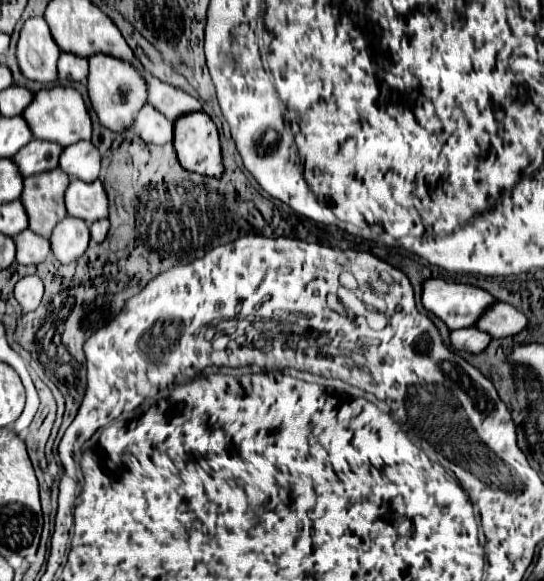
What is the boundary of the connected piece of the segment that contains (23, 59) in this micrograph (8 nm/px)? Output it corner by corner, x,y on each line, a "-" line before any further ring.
27,19
17,41
17,63
21,73
31,81
53,83
57,79
59,53
45,19

